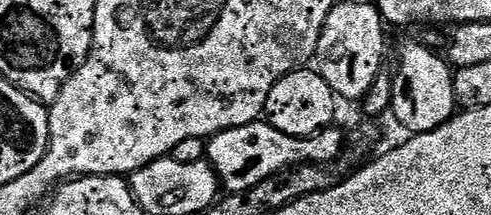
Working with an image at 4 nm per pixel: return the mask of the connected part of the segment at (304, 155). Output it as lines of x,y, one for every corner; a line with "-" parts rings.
265,120
224,130
207,142
207,161
230,194
241,194
244,190
255,188
255,184
263,184
263,180
286,170
288,166
298,166
304,162
336,163
340,154
341,134
337,128
322,130
312,138
296,138
287,136
287,132
279,132
279,128
270,126

